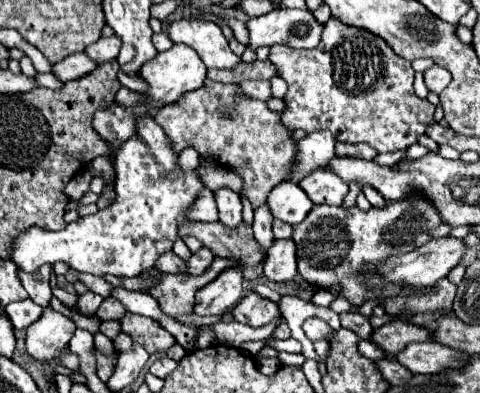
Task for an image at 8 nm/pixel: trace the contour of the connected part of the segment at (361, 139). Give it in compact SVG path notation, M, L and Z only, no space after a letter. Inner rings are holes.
M330 17L330 21L324 25L322 41L316 49L292 49L288 45L272 45L268 59L276 65L278 75L288 83L288 93L284 97L286 109L280 113L282 125L288 131L330 131L336 141L352 145L368 143L378 153L394 153L418 143L418 137L424 135L428 125L434 123L436 107L428 99L420 99L414 93L412 63L396 55L382 37L366 29L350 27Z

